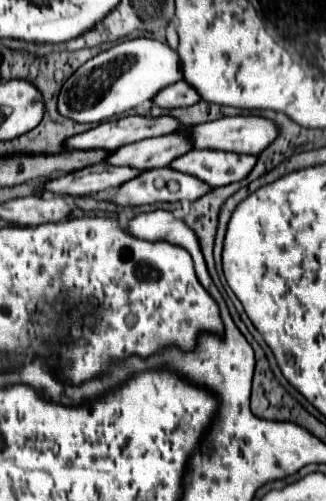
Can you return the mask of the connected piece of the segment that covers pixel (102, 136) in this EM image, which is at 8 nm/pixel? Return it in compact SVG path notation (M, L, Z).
M122 117L116 121L100 123L94 129L66 139L64 149L106 149L116 151L122 145L142 141L148 137L168 135L180 129L180 123L174 117Z

